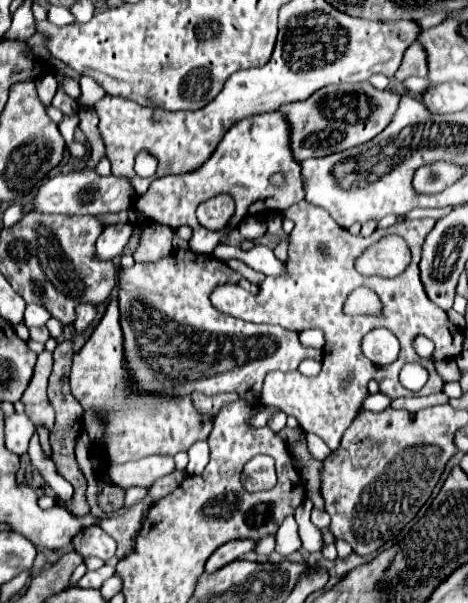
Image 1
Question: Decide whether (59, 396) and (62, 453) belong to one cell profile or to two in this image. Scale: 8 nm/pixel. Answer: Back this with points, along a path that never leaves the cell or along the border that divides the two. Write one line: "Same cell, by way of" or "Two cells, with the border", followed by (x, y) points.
Same cell, by way of (64, 426)

